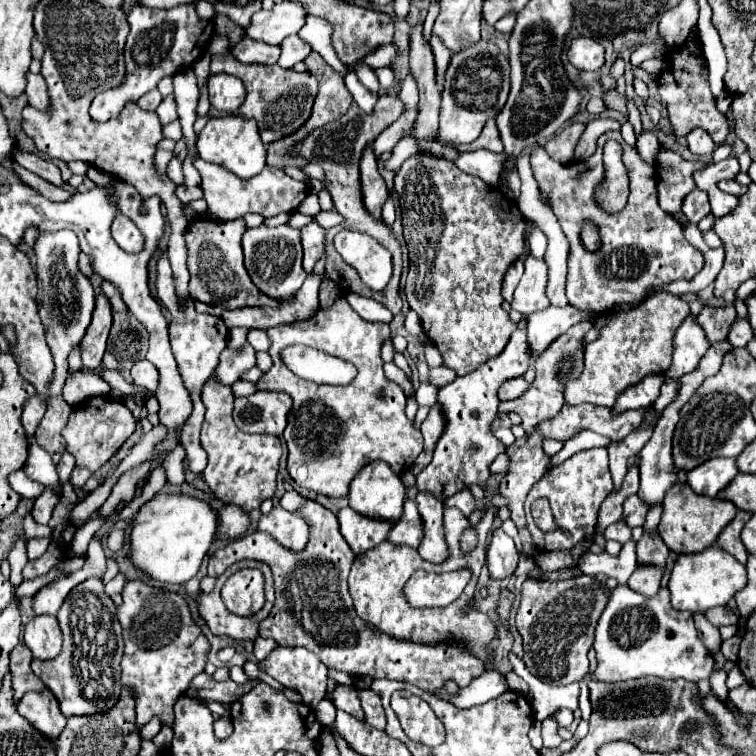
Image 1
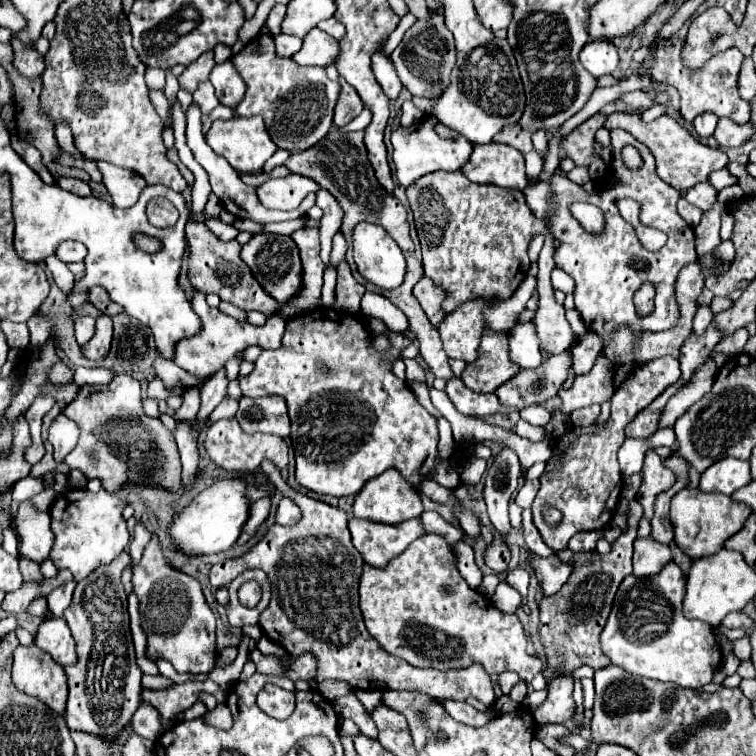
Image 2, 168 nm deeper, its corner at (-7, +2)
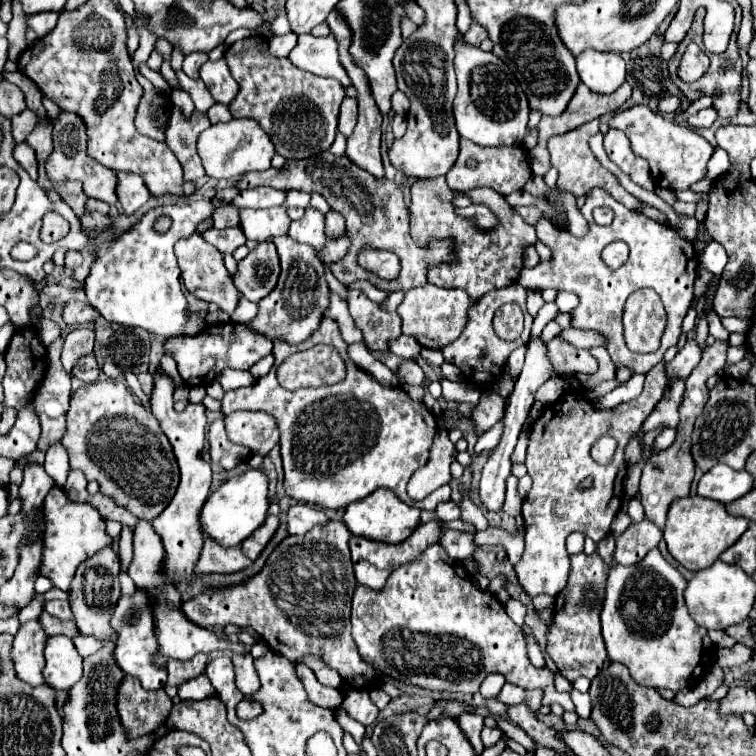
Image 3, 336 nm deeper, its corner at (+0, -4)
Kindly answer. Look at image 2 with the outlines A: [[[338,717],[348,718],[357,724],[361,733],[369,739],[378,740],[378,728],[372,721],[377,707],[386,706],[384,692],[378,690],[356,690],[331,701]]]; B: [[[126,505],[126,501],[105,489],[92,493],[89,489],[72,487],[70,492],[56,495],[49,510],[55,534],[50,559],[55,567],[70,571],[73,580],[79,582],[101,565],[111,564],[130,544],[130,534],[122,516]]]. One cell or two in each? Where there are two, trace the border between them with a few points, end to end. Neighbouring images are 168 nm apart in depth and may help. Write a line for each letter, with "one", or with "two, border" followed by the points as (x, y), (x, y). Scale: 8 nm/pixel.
A: two, border (354, 693), (364, 710), (371, 716)
B: one

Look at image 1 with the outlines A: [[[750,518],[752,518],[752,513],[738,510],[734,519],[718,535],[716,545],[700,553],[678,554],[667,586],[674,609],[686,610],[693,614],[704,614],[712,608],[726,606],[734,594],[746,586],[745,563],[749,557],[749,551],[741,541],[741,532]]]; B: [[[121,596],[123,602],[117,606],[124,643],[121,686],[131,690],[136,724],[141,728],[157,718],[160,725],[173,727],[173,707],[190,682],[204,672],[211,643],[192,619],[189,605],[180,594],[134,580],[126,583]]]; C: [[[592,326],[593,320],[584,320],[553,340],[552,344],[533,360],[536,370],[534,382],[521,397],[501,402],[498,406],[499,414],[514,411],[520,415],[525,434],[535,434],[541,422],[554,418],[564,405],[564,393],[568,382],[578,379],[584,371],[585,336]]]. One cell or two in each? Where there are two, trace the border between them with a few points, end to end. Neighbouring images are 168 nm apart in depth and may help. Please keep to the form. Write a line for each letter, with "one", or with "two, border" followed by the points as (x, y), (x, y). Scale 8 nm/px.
A: two, border (716, 546), (729, 552), (744, 564)
B: one
C: one

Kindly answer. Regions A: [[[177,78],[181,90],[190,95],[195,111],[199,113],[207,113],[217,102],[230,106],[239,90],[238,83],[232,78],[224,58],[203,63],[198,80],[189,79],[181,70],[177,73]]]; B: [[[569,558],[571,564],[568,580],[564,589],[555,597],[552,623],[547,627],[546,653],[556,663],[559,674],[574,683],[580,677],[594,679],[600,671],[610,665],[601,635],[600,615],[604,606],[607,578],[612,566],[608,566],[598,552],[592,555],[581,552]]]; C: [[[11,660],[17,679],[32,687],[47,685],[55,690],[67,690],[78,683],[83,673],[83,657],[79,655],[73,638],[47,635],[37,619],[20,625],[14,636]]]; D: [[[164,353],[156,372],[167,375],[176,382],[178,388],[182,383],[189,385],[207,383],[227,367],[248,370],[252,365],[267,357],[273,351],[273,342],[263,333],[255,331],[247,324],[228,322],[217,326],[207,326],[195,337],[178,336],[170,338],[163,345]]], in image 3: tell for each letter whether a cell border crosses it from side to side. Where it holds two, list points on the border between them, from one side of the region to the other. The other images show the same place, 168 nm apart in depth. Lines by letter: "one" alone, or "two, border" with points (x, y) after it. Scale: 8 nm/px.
A: two, border (199, 77), (207, 90), (216, 102)
B: one
C: two, border (49, 636), (44, 642), (44, 666), (42, 669), (43, 678), (47, 684)
D: two, border (166, 353), (175, 362), (178, 374), (184, 382)

